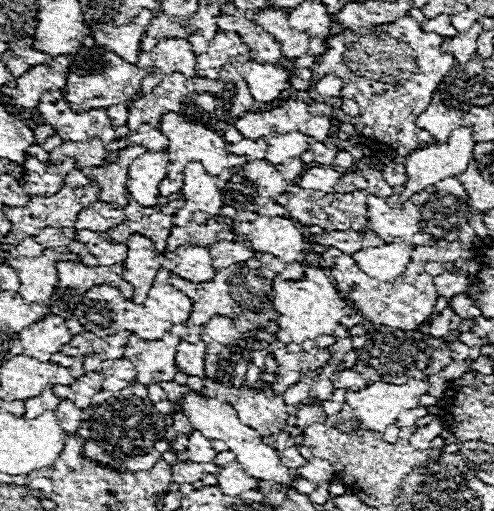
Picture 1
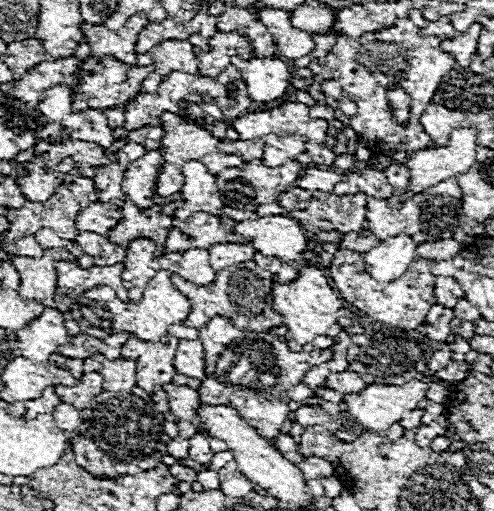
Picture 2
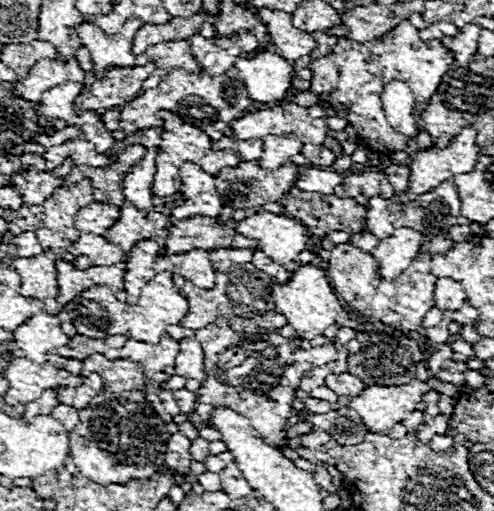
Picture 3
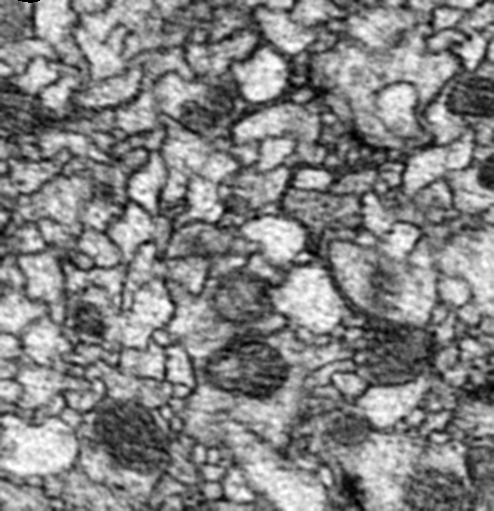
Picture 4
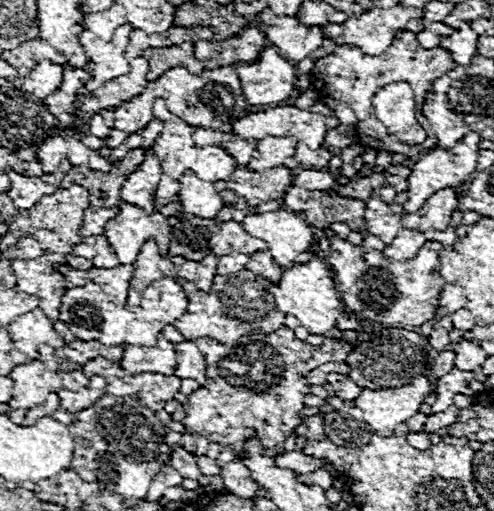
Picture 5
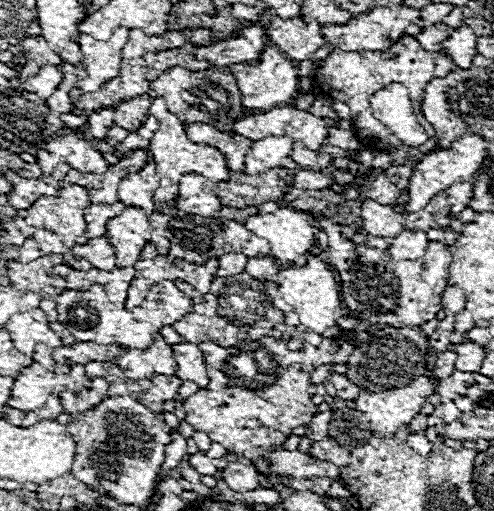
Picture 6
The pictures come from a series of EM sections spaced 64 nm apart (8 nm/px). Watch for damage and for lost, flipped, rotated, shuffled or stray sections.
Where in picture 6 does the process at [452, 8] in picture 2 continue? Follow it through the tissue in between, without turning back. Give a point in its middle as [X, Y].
[434, 13]

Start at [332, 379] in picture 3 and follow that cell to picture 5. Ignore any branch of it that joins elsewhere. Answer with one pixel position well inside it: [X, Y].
[345, 388]

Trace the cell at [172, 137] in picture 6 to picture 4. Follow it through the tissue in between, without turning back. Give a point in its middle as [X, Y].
[187, 152]

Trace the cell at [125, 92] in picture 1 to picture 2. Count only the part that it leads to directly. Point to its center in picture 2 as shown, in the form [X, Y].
[106, 84]

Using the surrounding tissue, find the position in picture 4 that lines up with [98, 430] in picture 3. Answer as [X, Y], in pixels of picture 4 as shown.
[102, 432]

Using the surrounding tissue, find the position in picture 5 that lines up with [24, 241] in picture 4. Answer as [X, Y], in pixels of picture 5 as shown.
[20, 248]

